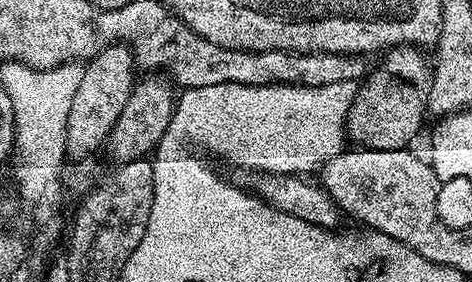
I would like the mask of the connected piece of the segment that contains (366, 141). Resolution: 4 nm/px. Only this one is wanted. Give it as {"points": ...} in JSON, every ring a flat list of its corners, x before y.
{"points":[[395,45,381,58,383,61,378,70,357,86,345,127,345,136,355,146,380,151,396,151,413,146,422,123,428,119,432,61,422,53,425,52,417,45]]}

